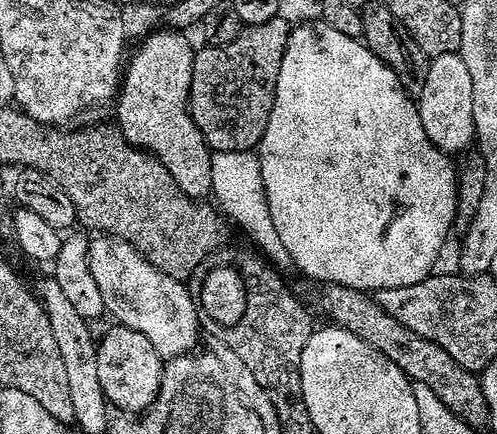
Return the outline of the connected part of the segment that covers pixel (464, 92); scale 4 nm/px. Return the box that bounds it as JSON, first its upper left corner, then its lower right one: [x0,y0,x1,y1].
[416,52,474,153]

